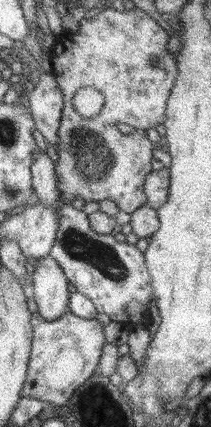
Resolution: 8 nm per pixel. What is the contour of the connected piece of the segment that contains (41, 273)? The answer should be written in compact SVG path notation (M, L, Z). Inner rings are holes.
M42 257L33 261L34 301L38 313L46 321L54 321L68 311L69 295L68 280L62 267L50 257Z

